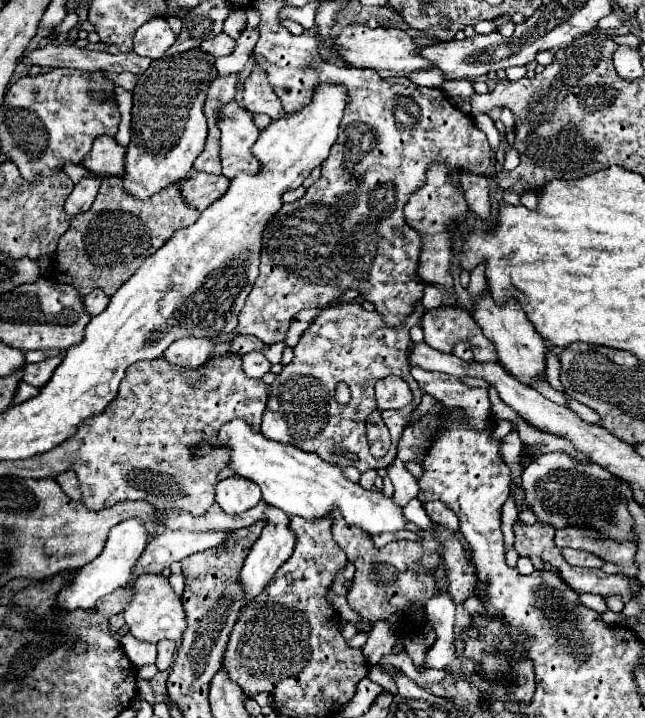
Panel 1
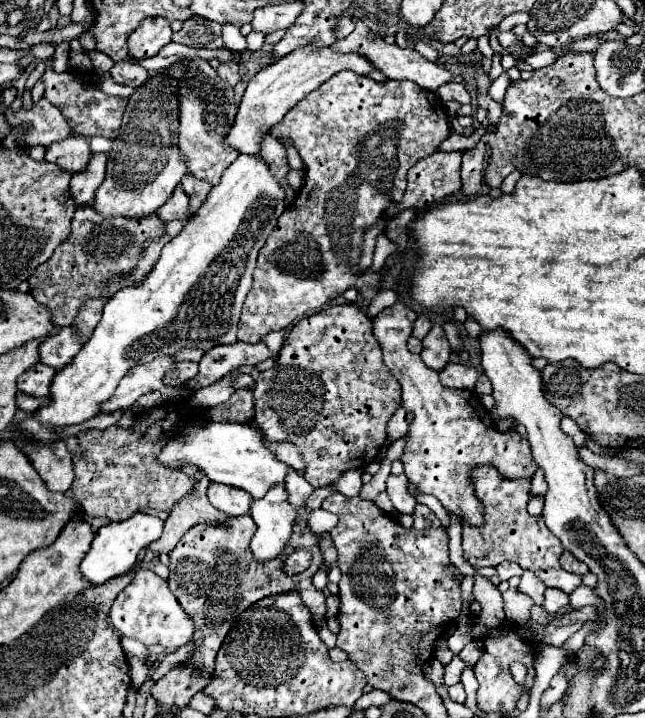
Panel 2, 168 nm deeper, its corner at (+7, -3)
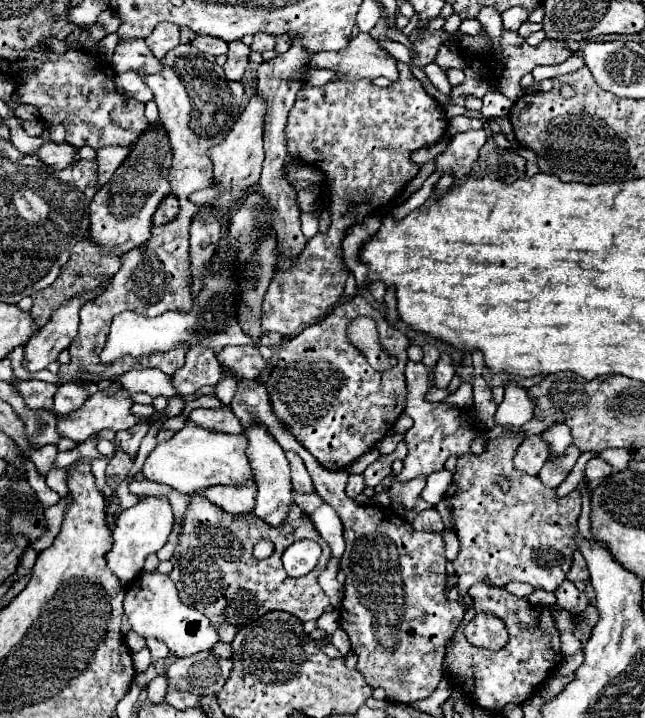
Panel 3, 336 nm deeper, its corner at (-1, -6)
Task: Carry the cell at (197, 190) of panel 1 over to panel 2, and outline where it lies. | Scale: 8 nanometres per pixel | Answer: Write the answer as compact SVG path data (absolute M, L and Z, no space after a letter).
M175 189L175 193L167 199L167 205L163 205L157 213L157 217L161 221L185 221L185 213L187 213L187 205L189 205L189 197L183 193L183 189Z

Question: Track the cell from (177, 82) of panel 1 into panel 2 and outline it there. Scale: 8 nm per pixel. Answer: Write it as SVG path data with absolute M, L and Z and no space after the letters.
M151 77L147 85L135 89L123 115L119 137L113 141L105 181L97 189L93 209L103 217L143 219L153 215L181 183L187 167L179 161L177 147L177 87L167 77Z

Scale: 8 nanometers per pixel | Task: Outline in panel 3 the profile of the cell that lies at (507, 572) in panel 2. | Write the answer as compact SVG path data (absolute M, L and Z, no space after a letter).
M513 580L513 582L509 582L505 588L507 588L511 594L521 596L521 598L523 598L523 596L529 596L529 594L535 590L531 584L525 584L525 582L515 582L515 580Z

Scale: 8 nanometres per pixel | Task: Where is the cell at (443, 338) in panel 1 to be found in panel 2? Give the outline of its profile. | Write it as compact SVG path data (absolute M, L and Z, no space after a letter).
M433 325L433 329L429 331L429 335L423 339L423 351L421 351L421 359L423 363L427 363L433 371L443 371L443 367L449 363L451 357L451 347L445 339L445 333L439 325Z

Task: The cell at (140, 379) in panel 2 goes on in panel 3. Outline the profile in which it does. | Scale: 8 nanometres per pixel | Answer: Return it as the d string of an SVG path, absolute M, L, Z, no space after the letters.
M121 386L115 394L111 394L111 396L97 392L97 394L89 396L89 398L85 400L85 404L83 404L77 412L59 418L59 420L57 420L57 430L59 430L59 434L65 436L65 438L71 438L71 440L75 440L75 442L85 442L89 436L93 436L95 432L99 432L99 430L103 430L103 428L111 428L111 430L117 430L117 432L119 432L119 430L127 430L127 428L131 428L131 426L135 426L135 424L149 422L149 420L151 420L149 416L141 418L141 416L135 416L135 414L131 412L133 404L135 404L135 402L131 400L131 392L129 392L127 388L123 388L123 386Z

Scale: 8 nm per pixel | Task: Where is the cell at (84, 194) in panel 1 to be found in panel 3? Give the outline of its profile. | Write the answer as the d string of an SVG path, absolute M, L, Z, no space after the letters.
M107 146L97 150L97 182L99 186L107 184L107 180L113 176L117 166L127 158L129 148L121 146Z

